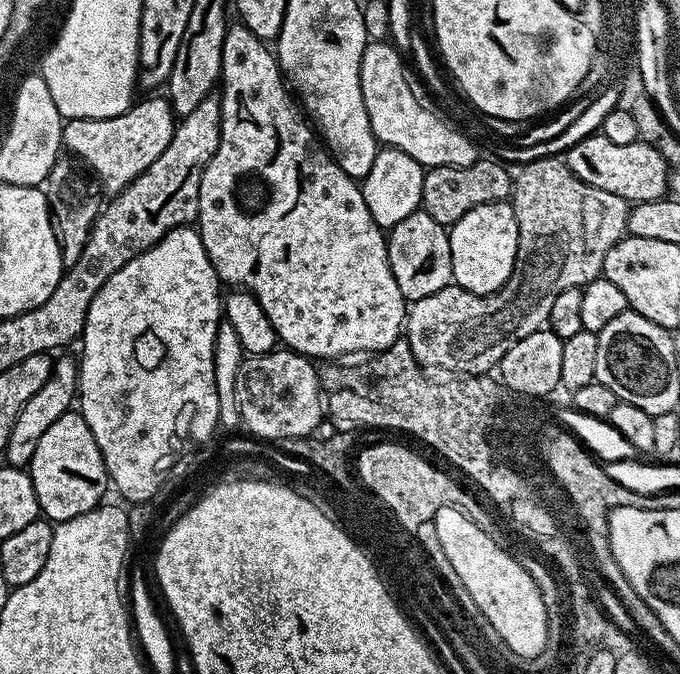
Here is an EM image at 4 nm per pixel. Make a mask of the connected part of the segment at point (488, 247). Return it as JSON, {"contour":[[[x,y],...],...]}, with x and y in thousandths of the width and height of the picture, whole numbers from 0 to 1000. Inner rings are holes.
{"contour":[[[728,297],[709,306],[697,306],[691,318],[679,318],[679,323],[663,334],[659,352],[665,414],[676,427],[713,439],[734,430],[750,412],[759,387],[765,343],[747,297]]]}

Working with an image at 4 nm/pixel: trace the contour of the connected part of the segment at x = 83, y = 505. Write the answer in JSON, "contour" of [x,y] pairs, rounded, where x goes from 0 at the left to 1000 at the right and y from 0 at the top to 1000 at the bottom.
{"contour":[[[112,608],[91,614],[91,620],[78,626],[68,644],[62,644],[56,668],[50,668],[44,705],[50,715],[50,733],[56,733],[59,758],[76,774],[126,763],[154,740],[153,728],[162,724],[150,668],[144,668],[144,656],[138,656],[138,644],[132,644],[126,620]]]}

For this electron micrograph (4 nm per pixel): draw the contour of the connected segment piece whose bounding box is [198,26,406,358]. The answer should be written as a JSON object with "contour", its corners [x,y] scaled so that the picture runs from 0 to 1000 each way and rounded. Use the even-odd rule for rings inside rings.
{"contour":[[[357,39],[337,40],[332,56],[326,62],[322,123],[326,131],[329,125],[329,136],[322,138],[326,163],[324,215],[297,258],[291,322],[291,343],[297,353],[297,365],[303,365],[303,377],[319,409],[331,423],[341,421],[335,424],[346,424],[353,430],[363,429],[374,442],[379,442],[385,460],[391,460],[391,472],[397,472],[397,484],[403,484],[410,509],[419,518],[440,522],[443,528],[454,531],[466,531],[465,528],[506,531],[500,528],[512,528],[516,522],[535,522],[529,525],[566,522],[581,504],[590,503],[596,491],[597,447],[591,430],[585,430],[585,418],[579,418],[579,407],[574,401],[566,340],[556,337],[550,329],[544,309],[538,306],[538,294],[532,288],[529,273],[510,261],[474,218],[466,197],[444,171],[437,150],[426,141],[412,96],[406,93],[401,73],[390,61],[376,55],[368,43]]]}

